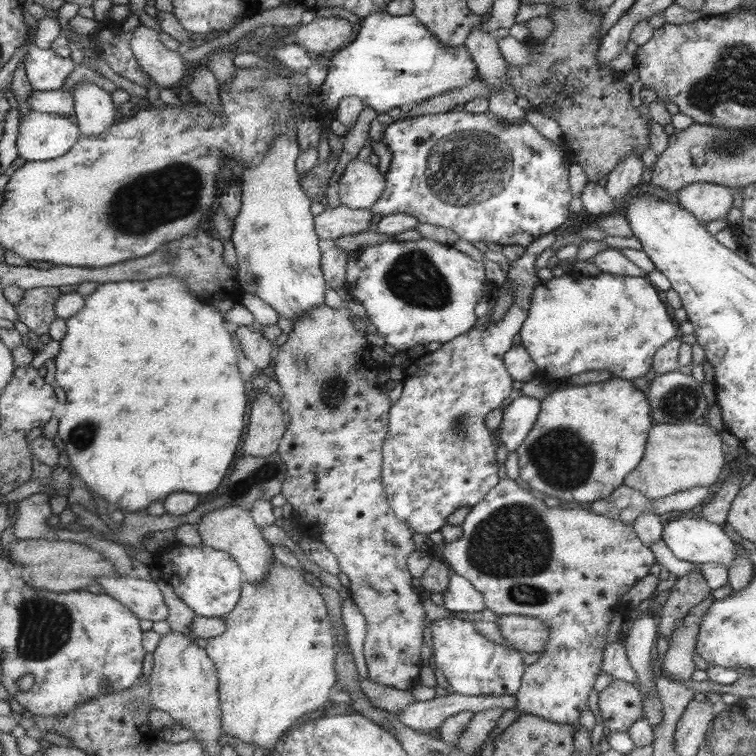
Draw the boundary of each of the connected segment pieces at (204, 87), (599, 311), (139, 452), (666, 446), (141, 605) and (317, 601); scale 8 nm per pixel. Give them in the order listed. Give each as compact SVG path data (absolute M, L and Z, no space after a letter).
M198 64L192 68L191 80L187 88L192 98L199 102L201 106L205 106L206 110L215 117L222 116L221 105L219 105L219 86L213 73L202 64Z
M600 272L595 276L583 275L573 278L573 276L563 275L560 277L553 277L551 280L539 281L532 288L532 294L530 296L530 308L528 309L526 320L523 321L522 328L519 329L520 346L523 347L529 356L533 359L537 368L537 373L542 379L549 381L559 380L565 382L570 376L575 374L581 374L591 372L593 370L604 370L607 373L611 373L611 376L615 376L619 379L631 381L633 378L639 378L649 370L649 367L653 366L654 354L670 341L675 334L675 326L671 324L671 320L667 318L667 312L663 308L663 302L659 300L655 288L651 282L647 282L645 277L637 276L623 276L617 274L605 274Z
M163 276L163 278L155 278L155 280L149 280L149 282L137 282L137 281L119 281L119 282L106 282L105 284L97 284L95 290L85 296L85 302L83 302L83 310L80 310L75 316L65 320L67 331L65 336L60 340L60 352L54 359L56 365L55 379L57 380L57 386L61 394L64 394L67 399L66 412L59 420L57 433L61 436L61 440L65 440L65 446L67 446L67 454L70 460L71 469L77 477L83 481L85 488L92 496L101 498L103 502L107 504L115 504L117 510L127 510L127 512L137 512L139 509L145 509L147 505L152 502L162 501L172 494L173 492L183 492L188 494L207 494L207 492L215 491L215 486L219 486L221 478L225 476L233 456L235 456L235 450L237 450L237 444L241 440L241 430L243 430L243 416L245 416L245 386L239 378L239 372L237 372L237 354L233 350L233 344L231 344L231 336L225 332L223 328L223 313L216 310L211 310L207 304L203 304L203 299L198 298L197 295L192 293L186 283L181 278L173 278L173 276Z
M691 420L679 424L653 424L647 437L646 453L623 485L655 501L695 486L713 485L723 464L723 444L711 426L697 425Z
M111 574L96 577L94 583L101 586L105 595L117 599L123 606L134 611L139 620L157 622L167 616L167 606L152 580L139 579L134 575L121 577Z
M271 558L269 568L267 568L267 576L261 582L249 584L246 580L242 581L241 597L238 605L223 617L223 623L225 623L225 628L219 636L206 639L203 642L203 650L206 651L206 654L214 662L218 672L218 704L222 710L222 734L235 737L245 744L259 746L261 750L267 750L267 752L271 750L272 752L276 750L275 744L281 739L286 729L289 729L291 724L296 722L297 718L301 717L302 714L307 714L307 712L327 705L329 689L336 686L337 678L334 670L335 650L333 632L331 631L333 626L330 618L327 618L327 614L325 614L322 596L315 591L315 588L311 588L311 586L307 586L303 582L303 576L299 576L297 570L281 564L275 558Z

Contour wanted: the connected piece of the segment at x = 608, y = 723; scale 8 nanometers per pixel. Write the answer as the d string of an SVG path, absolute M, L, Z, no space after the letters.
M611 680L601 691L597 692L597 708L603 723L603 732L608 735L614 732L627 732L635 721L642 716L642 697L638 687L623 680Z

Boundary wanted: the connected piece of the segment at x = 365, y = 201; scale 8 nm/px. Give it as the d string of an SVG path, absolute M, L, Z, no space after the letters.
M350 160L337 181L337 196L343 206L368 209L382 196L383 176L368 160Z

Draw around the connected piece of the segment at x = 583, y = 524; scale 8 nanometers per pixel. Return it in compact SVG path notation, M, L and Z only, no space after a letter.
M508 477L501 478L499 485L495 486L478 505L474 505L469 509L460 528L462 529L461 537L458 540L451 543L443 543L439 547L442 561L451 572L462 576L467 582L471 583L474 590L481 594L484 606L489 611L494 612L494 614L516 614L524 617L538 618L550 630L546 645L539 650L537 660L533 664L527 665L525 672L522 674L521 688L513 694L515 695L515 706L513 708L518 710L519 714L531 714L554 723L568 724L570 726L576 725L580 712L587 705L587 696L593 688L593 682L595 682L595 678L602 670L603 656L608 644L608 624L613 618L614 611L616 611L615 604L629 588L632 588L637 581L641 580L649 572L649 568L651 568L651 564L655 560L653 551L638 539L631 524L620 522L617 519L606 518L601 514L595 514L591 510L561 510L560 507L548 508L546 503L537 500L529 492L519 488L515 481L509 480Z

